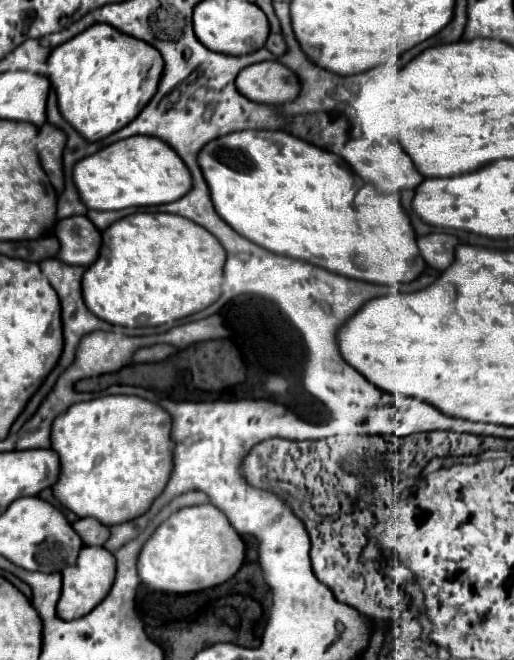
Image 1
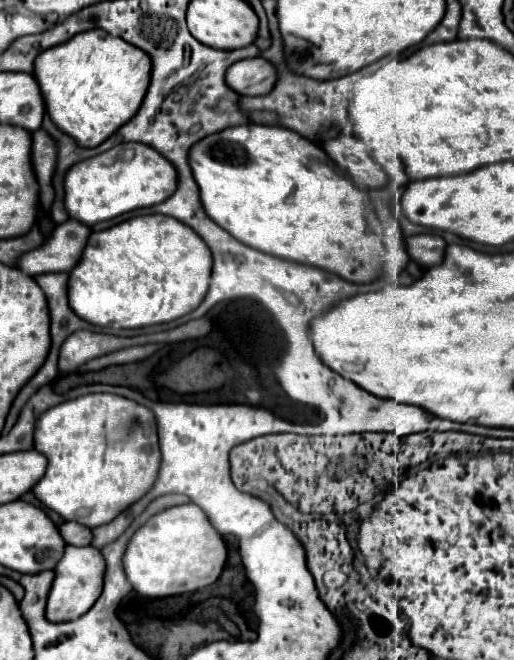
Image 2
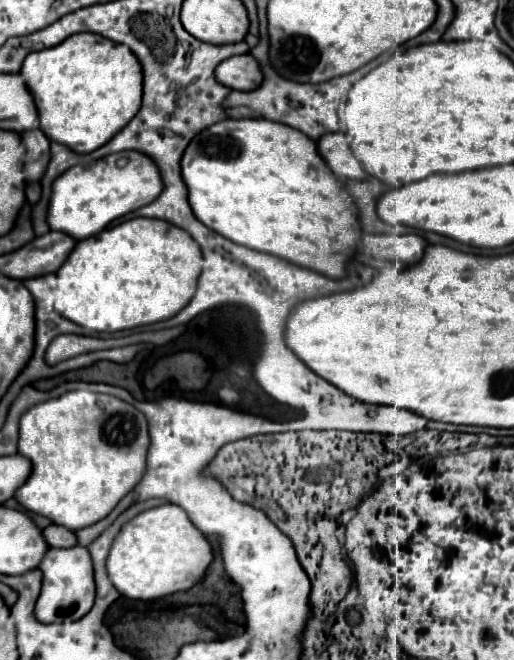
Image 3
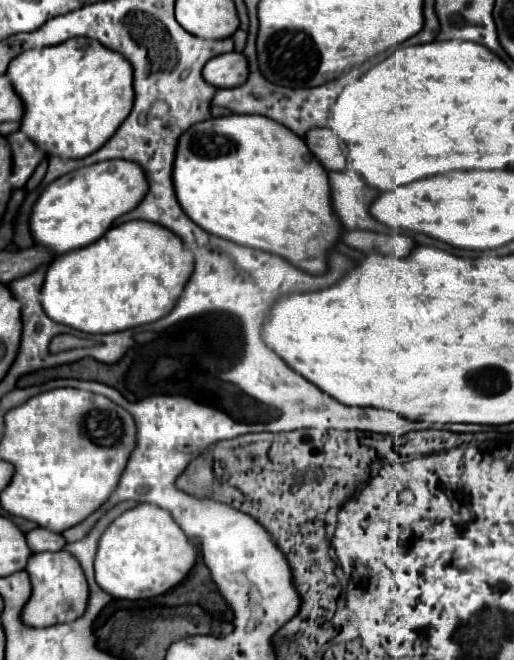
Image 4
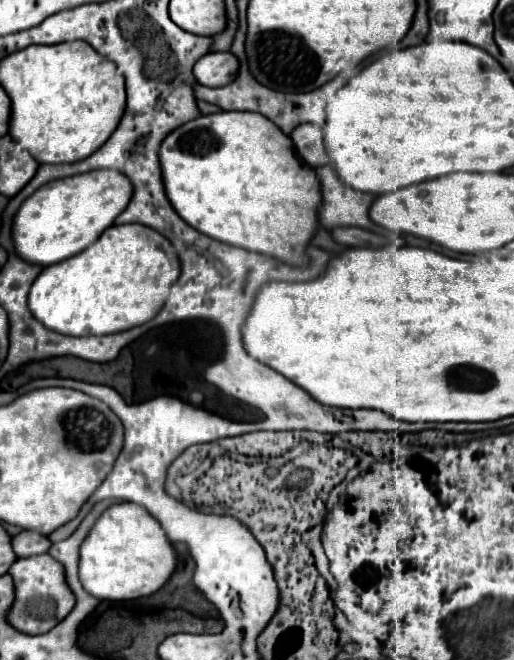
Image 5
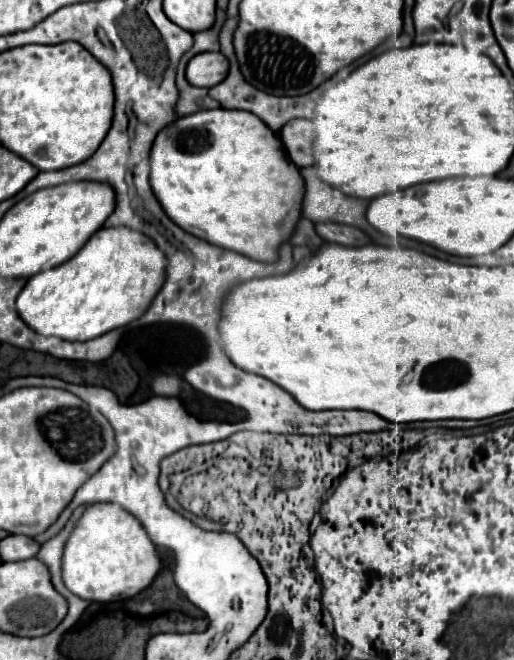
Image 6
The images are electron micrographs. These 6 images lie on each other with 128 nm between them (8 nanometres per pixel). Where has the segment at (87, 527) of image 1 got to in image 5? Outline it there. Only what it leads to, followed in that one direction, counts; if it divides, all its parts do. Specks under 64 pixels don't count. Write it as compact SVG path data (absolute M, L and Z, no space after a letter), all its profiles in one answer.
M20 532L12 538L12 550L18 558L44 554L50 548L50 540L38 532Z

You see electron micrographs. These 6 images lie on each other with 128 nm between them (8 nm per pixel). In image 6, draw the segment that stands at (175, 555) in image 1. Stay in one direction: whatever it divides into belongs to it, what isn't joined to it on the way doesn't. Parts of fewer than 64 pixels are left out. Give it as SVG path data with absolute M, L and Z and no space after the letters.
M90 504L72 528L62 554L62 582L82 600L116 602L142 592L160 570L160 558L140 522L116 504Z

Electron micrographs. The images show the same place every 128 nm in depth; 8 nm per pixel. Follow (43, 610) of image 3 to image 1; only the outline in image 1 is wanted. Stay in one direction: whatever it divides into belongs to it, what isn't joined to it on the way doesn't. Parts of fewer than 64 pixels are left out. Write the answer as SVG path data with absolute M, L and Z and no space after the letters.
M84 546L76 558L76 562L62 570L62 594L56 606L56 614L62 620L76 620L88 614L94 606L104 600L108 588L112 586L116 574L116 560L114 556L102 546Z

